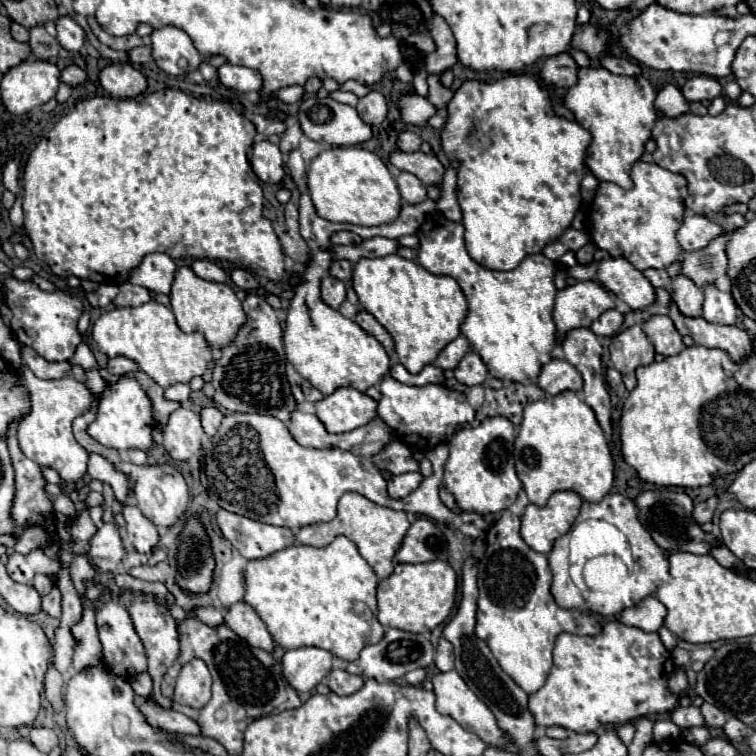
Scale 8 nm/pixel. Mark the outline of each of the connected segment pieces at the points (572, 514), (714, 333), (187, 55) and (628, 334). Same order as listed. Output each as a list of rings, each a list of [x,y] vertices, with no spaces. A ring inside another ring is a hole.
[[[556,491],[544,507],[528,505],[522,515],[522,539],[538,553],[548,553],[558,537],[568,533],[578,517],[582,497],[576,491]]]
[[[672,301],[668,305],[668,317],[674,321],[680,335],[690,335],[698,345],[704,347],[724,349],[734,361],[740,361],[752,353],[752,339],[742,327],[714,325],[704,317],[686,317]]]
[[[160,27],[152,31],[152,57],[164,73],[174,76],[196,71],[202,63],[192,39],[178,27]]]
[[[632,325],[626,331],[614,335],[608,349],[616,371],[622,373],[626,389],[632,391],[636,387],[636,367],[650,365],[654,361],[652,343],[648,341],[640,325]]]

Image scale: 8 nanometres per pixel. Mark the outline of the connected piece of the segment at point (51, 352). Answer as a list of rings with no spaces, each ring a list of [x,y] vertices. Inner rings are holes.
[[[8,277],[4,281],[4,301],[12,311],[10,329],[18,343],[32,347],[46,361],[68,361],[72,359],[82,335],[78,331],[78,319],[84,311],[80,299],[66,295],[64,291],[42,291],[32,281],[18,281]]]

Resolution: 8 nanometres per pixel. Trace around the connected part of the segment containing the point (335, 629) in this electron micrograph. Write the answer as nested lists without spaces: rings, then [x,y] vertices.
[[[338,535],[326,547],[292,545],[264,559],[252,559],[244,579],[244,601],[258,613],[274,641],[284,649],[312,645],[330,651],[342,661],[352,661],[362,647],[384,637],[384,627],[376,619],[378,579],[356,545],[344,535]]]

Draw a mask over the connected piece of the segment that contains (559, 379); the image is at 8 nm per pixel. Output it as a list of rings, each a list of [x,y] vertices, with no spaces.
[[[552,359],[540,369],[538,387],[550,395],[558,395],[562,391],[582,391],[582,377],[568,361]]]

